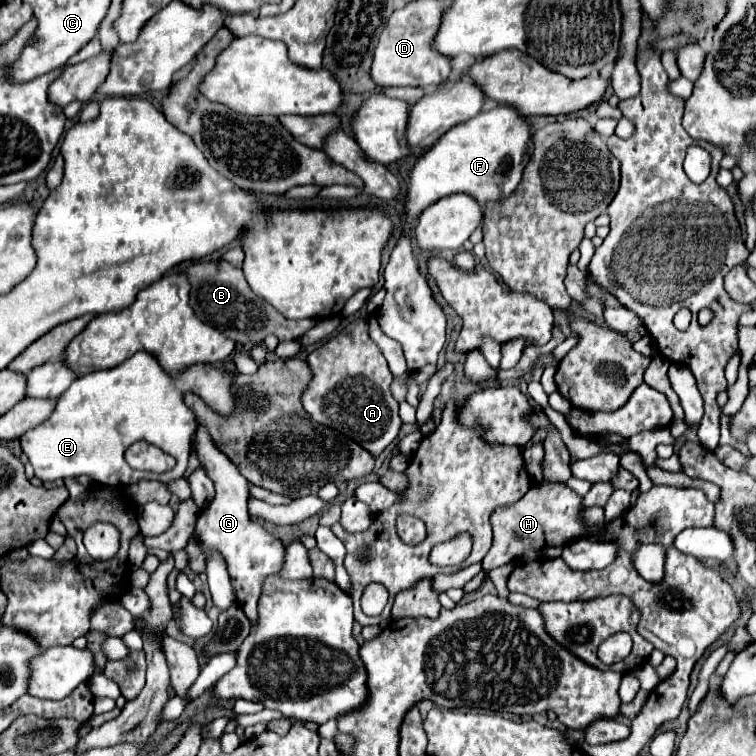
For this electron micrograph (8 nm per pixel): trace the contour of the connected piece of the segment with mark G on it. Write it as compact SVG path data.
M199 426L195 430L195 448L197 448L197 456L199 456L207 476L215 484L217 494L215 494L213 502L199 514L195 530L185 546L185 552L189 558L187 566L195 574L205 572L205 564L207 564L205 548L217 550L225 560L233 590L237 594L237 602L243 604L243 612L247 614L247 618L253 624L257 624L257 600L259 600L263 578L267 574L281 572L283 562L285 562L283 560L285 546L277 544L277 538L273 534L269 534L259 520L253 520L249 516L249 510L247 510L249 482L239 474L237 468L233 468L231 460L227 460L227 456L223 456L223 452L219 452L219 448L215 448L211 444L211 438Z

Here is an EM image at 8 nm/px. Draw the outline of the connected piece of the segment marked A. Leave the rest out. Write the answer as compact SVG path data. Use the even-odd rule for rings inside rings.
M353 320L351 328L341 330L333 340L309 354L313 380L303 394L303 406L315 422L327 424L379 456L399 434L399 404L391 394L393 374L381 348L369 338L369 324Z

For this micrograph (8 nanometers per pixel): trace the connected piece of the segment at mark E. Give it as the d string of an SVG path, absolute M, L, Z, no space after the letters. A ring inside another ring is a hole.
M141 350L115 368L77 378L57 400L53 414L21 436L21 448L41 482L81 474L93 478L101 486L127 486L143 478L159 482L181 478L187 468L195 428L191 410L183 404L183 392L187 390L195 392L221 416L237 412L239 396L233 390L233 376L229 370L213 364L191 364L183 372L171 376L153 354ZM137 440L145 440L173 456L177 460L175 468L163 474L129 468L123 452Z

